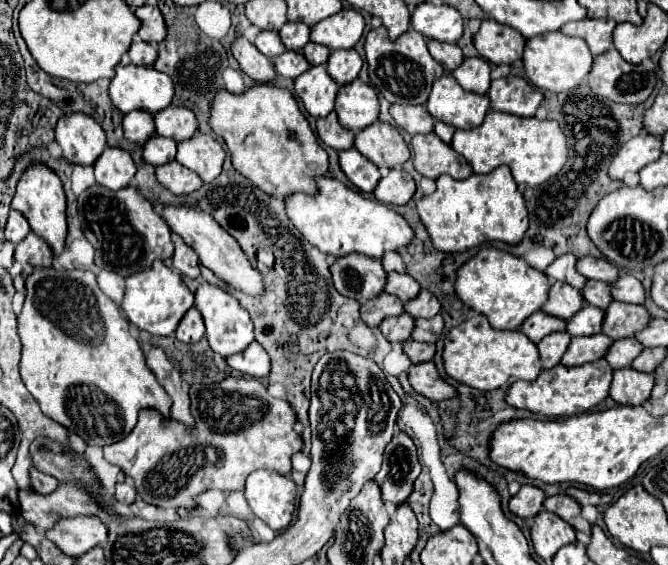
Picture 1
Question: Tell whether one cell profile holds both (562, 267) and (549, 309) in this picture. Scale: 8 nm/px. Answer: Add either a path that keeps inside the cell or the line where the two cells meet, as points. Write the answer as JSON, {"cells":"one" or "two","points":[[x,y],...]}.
{"cells":"two","points":[[551,282],[561,281],[565,284],[571,285],[574,289],[581,290]]}

